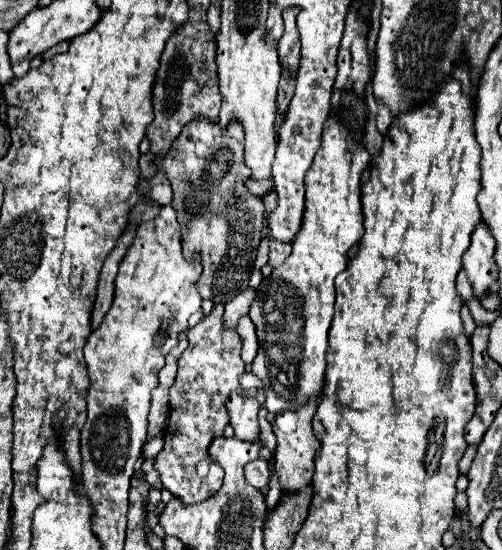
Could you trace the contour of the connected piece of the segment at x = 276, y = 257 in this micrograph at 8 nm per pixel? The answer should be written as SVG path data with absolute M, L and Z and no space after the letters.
M271 238L271 244L269 244L271 252L269 252L269 266L271 268L277 268L285 262L285 258L291 254L291 244L281 244L279 240L273 240Z

